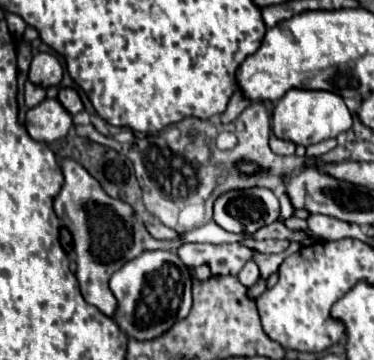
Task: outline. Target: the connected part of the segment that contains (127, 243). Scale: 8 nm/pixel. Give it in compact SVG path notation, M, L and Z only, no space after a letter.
M65 157L61 161L61 169L63 169L65 181L61 185L61 191L55 197L55 213L73 235L73 249L77 253L77 281L81 285L81 293L85 301L97 307L103 315L111 319L115 319L115 295L109 289L109 279L111 279L111 273L115 273L121 265L139 257L143 251L177 249L181 243L187 243L187 241L197 241L197 243L227 241L219 237L223 229L219 229L217 225L205 225L205 229L197 227L193 231L187 231L181 239L175 239L175 241L157 241L147 233L145 225L137 221L133 207L121 199L109 197L101 189L101 185L83 169L83 165Z

